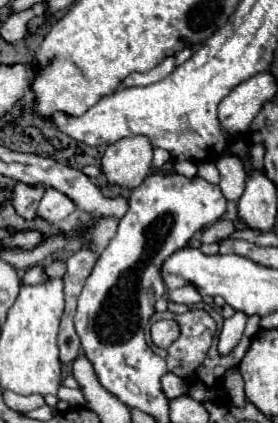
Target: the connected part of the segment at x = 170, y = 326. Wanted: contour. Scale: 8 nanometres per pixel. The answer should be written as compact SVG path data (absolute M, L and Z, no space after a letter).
M158 320L156 324L152 324L152 342L158 348L168 348L178 336L180 336L180 326L174 320Z

